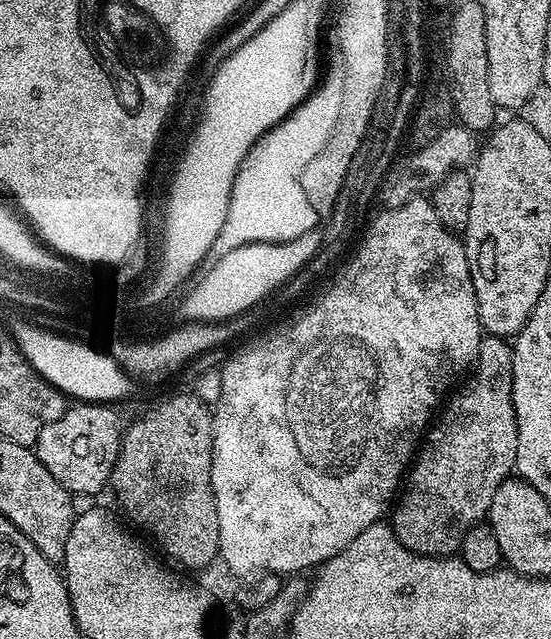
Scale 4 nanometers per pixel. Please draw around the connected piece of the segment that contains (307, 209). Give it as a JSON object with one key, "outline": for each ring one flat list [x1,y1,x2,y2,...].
{"outline":[[318,86,316,88,321,91,321,94,315,90,313,91,314,94,317,95,317,98,310,94,308,98,301,101,299,105,292,110,288,118,283,119,282,122,278,122,277,125,272,126,262,138,258,138,255,145,247,152,247,156,241,161,241,167,235,176,234,186,229,193,229,207,227,208,225,223,223,224,223,228,219,228,219,236,215,236,215,244,211,251,214,259,232,254,233,250,240,246,255,244,257,241,254,240,253,236,296,236,298,238,313,229,312,225,317,213,311,204,306,204,305,194,301,194,301,186,297,186,297,174,301,174,301,166,305,166,305,158,313,158,313,154,317,154,317,150,321,150,321,142,325,142,325,138,329,138,329,130,333,130,333,118,337,118,337,102,341,102,341,94,337,94,337,90,322,90]]}

